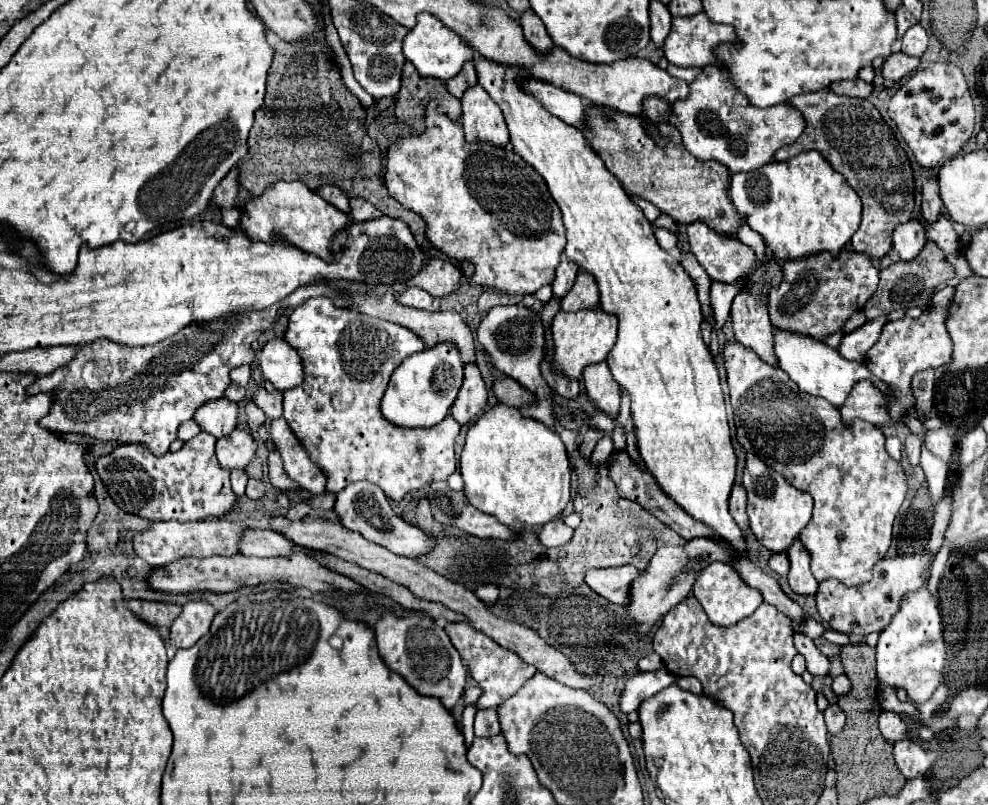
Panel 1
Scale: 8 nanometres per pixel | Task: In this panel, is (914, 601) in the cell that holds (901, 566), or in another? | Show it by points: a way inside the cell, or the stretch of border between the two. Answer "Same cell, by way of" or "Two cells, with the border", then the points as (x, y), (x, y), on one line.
Two cells, with the border (879, 633), (890, 624), (892, 617), (898, 612), (902, 597), (906, 596), (909, 592), (917, 591), (921, 588), (922, 583), (925, 581), (924, 576)

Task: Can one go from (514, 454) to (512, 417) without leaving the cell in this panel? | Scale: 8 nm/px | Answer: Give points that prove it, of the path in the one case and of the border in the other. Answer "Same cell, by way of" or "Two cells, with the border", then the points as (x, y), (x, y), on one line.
Same cell, by way of (519, 436)

